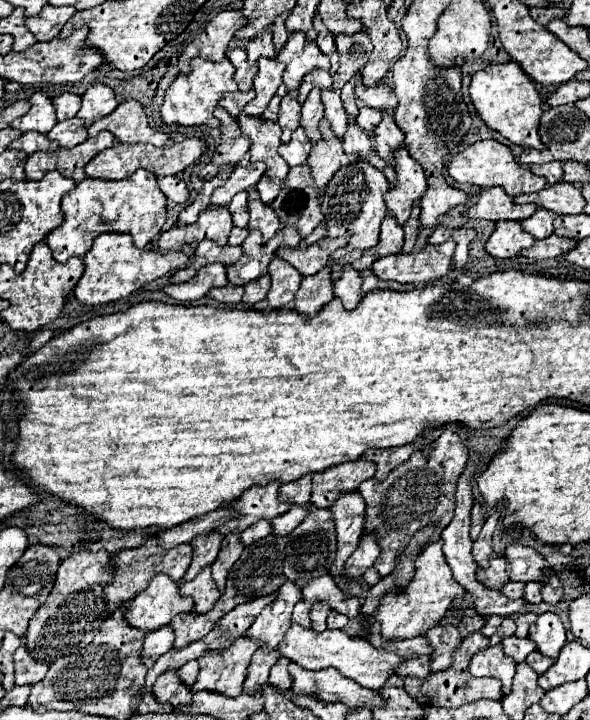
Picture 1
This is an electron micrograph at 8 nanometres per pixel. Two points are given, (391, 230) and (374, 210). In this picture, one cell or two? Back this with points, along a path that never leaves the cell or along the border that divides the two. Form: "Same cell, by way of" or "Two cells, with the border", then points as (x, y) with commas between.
Two cells, with the border (369, 249), (373, 248), (374, 246), (376, 246), (376, 244), (378, 244), (381, 223), (382, 220), (388, 214)

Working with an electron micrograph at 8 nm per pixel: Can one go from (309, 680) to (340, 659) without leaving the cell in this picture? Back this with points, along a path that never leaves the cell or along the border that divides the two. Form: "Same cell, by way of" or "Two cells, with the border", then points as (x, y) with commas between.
Two cells, with the border (291, 661), (308, 670), (316, 671), (322, 670), (322, 668), (336, 668), (340, 674), (347, 676), (350, 680), (355, 680), (360, 686), (380, 693)

